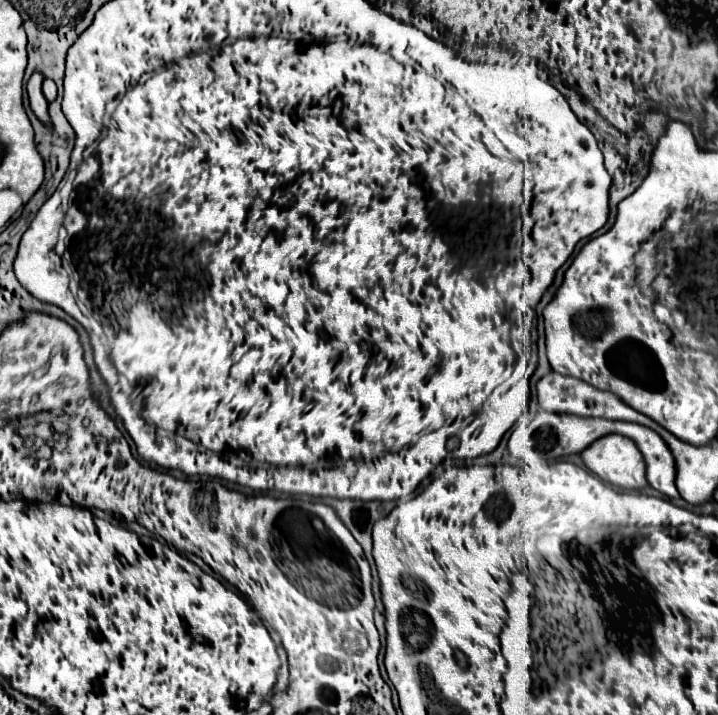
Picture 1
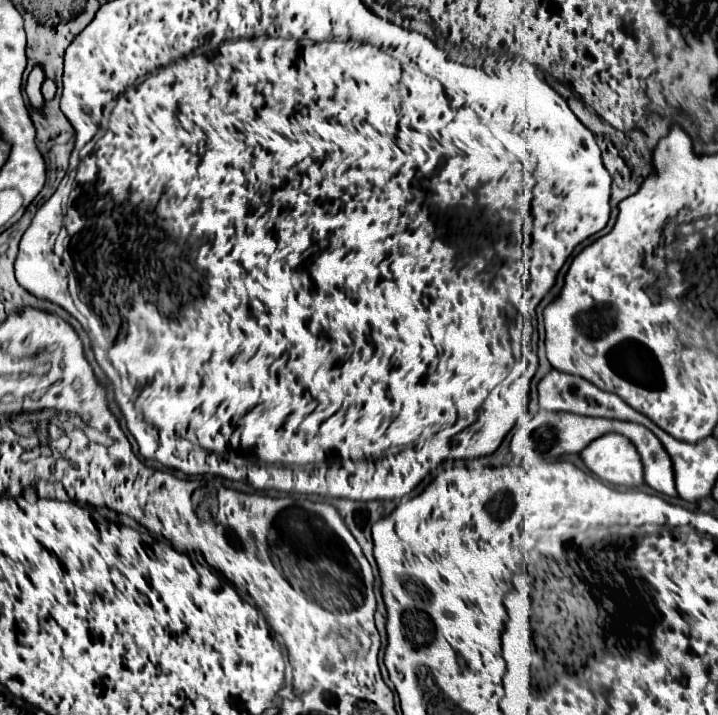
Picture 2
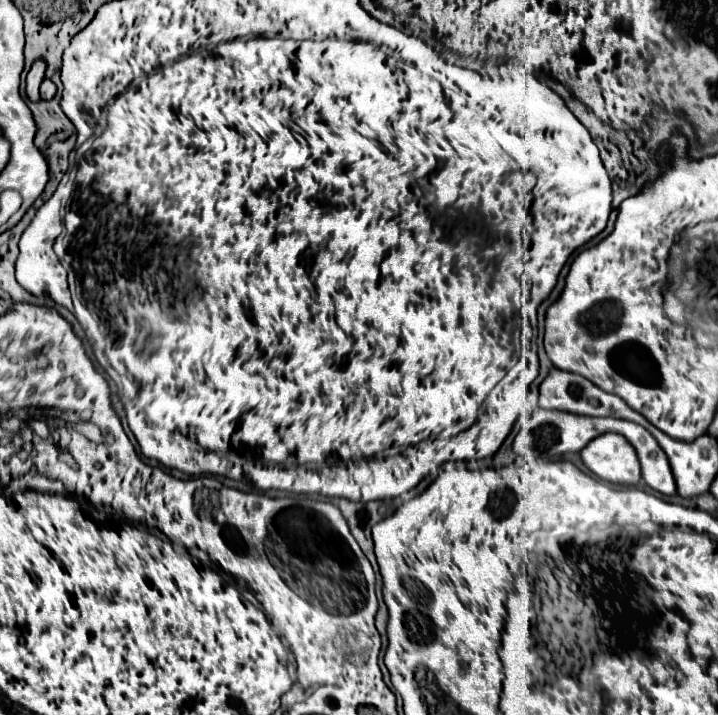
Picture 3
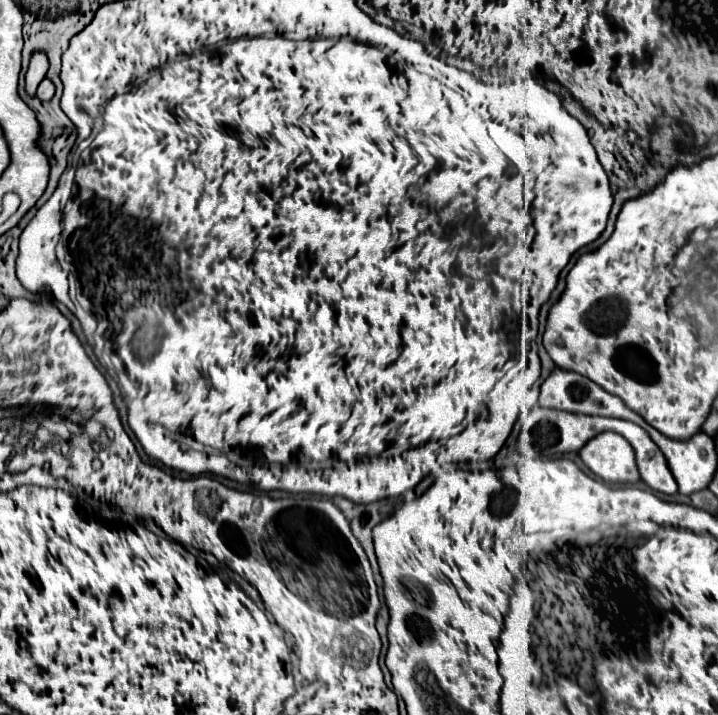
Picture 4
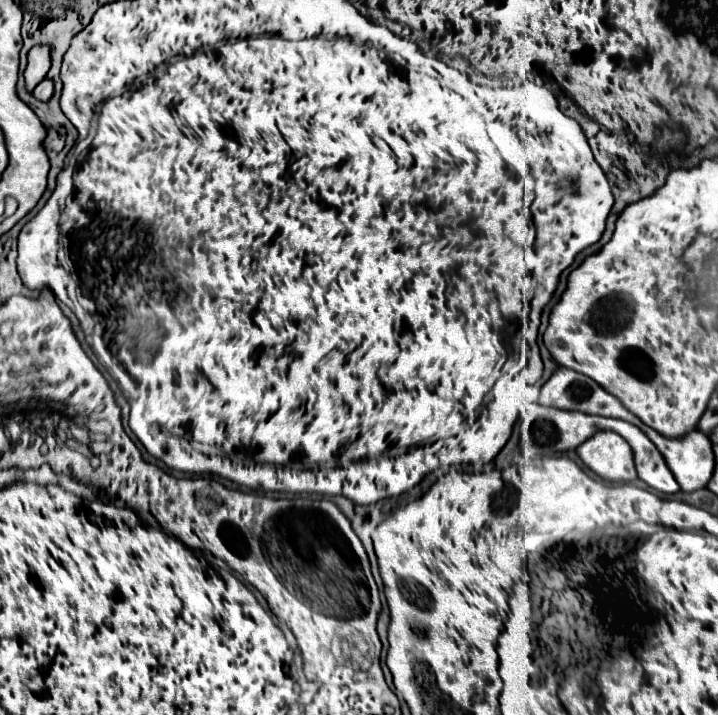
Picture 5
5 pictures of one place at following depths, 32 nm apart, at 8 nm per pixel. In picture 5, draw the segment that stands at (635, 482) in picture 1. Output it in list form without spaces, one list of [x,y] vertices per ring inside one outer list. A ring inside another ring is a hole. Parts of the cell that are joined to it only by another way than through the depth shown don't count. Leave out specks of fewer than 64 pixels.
[[[596,432],[576,448],[580,460],[604,480],[636,480],[636,468],[628,442],[616,432]]]

